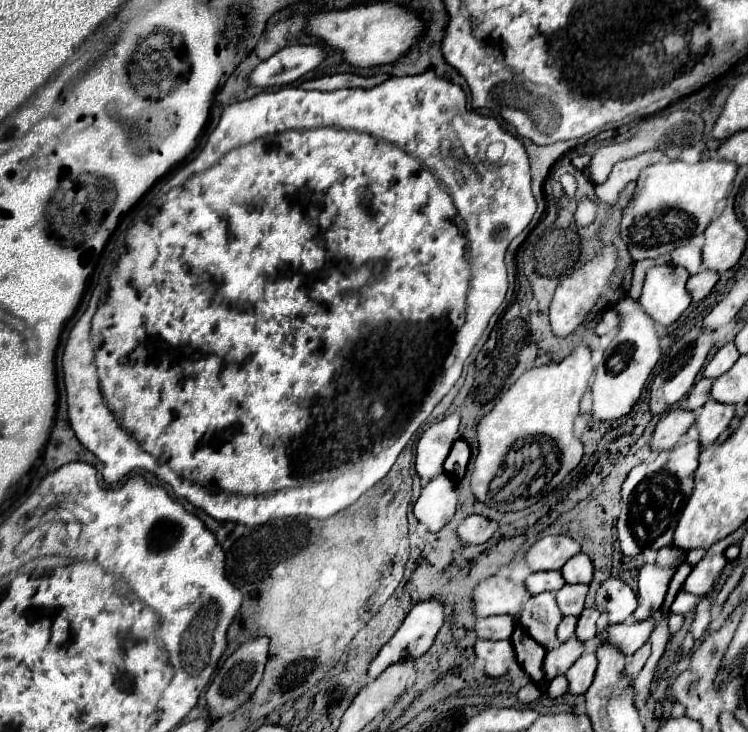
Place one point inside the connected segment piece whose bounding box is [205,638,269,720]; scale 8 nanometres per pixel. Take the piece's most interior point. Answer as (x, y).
(237, 679)

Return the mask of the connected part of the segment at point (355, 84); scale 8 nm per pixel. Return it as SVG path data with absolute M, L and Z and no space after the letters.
M333 74L333 76L323 76L323 78L303 82L301 88L305 88L305 90L323 90L323 92L339 90L339 88L373 88L375 84L381 84L387 78L389 78L389 74L375 74L375 76Z

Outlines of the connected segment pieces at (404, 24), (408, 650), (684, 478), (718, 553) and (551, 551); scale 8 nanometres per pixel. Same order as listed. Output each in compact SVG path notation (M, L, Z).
M387 2L317 14L307 24L309 34L319 36L325 44L329 44L335 50L341 50L343 58L359 68L395 62L417 42L421 30L423 22L417 20L413 12Z
M433 598L433 600L417 602L417 604L409 610L407 618L403 620L403 624L401 624L401 628L395 632L395 636L379 650L379 654L377 654L375 660L371 662L371 666L369 666L369 678L375 680L387 666L391 666L391 664L395 664L395 662L401 662L401 660L405 660L405 658L419 658L419 656L423 656L423 654L431 648L431 644L433 644L439 628L441 628L443 622L445 622L445 618L447 618L447 606L445 606L441 600L435 600L435 598Z
M699 442L679 444L673 450L661 452L653 466L635 466L621 488L621 516L617 520L617 536L623 556L637 556L645 548L663 548L673 542L675 524L687 498L693 490L693 474L697 470L697 458L701 452Z
M714 544L707 550L705 558L691 570L691 574L683 582L683 586L681 586L683 592L703 596L703 594L707 594L711 590L717 574L727 564L727 558L725 558L724 554L725 547L723 544Z
M545 536L529 548L529 552L525 554L525 562L533 572L561 570L563 564L579 552L579 542L569 536Z

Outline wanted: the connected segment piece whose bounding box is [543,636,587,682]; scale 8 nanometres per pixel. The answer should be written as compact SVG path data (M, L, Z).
M575 636L571 640L567 640L565 644L561 644L559 648L547 652L545 662L543 662L543 672L545 672L545 680L551 682L555 676L565 674L571 664L575 664L575 660L585 652L585 644L579 642Z

